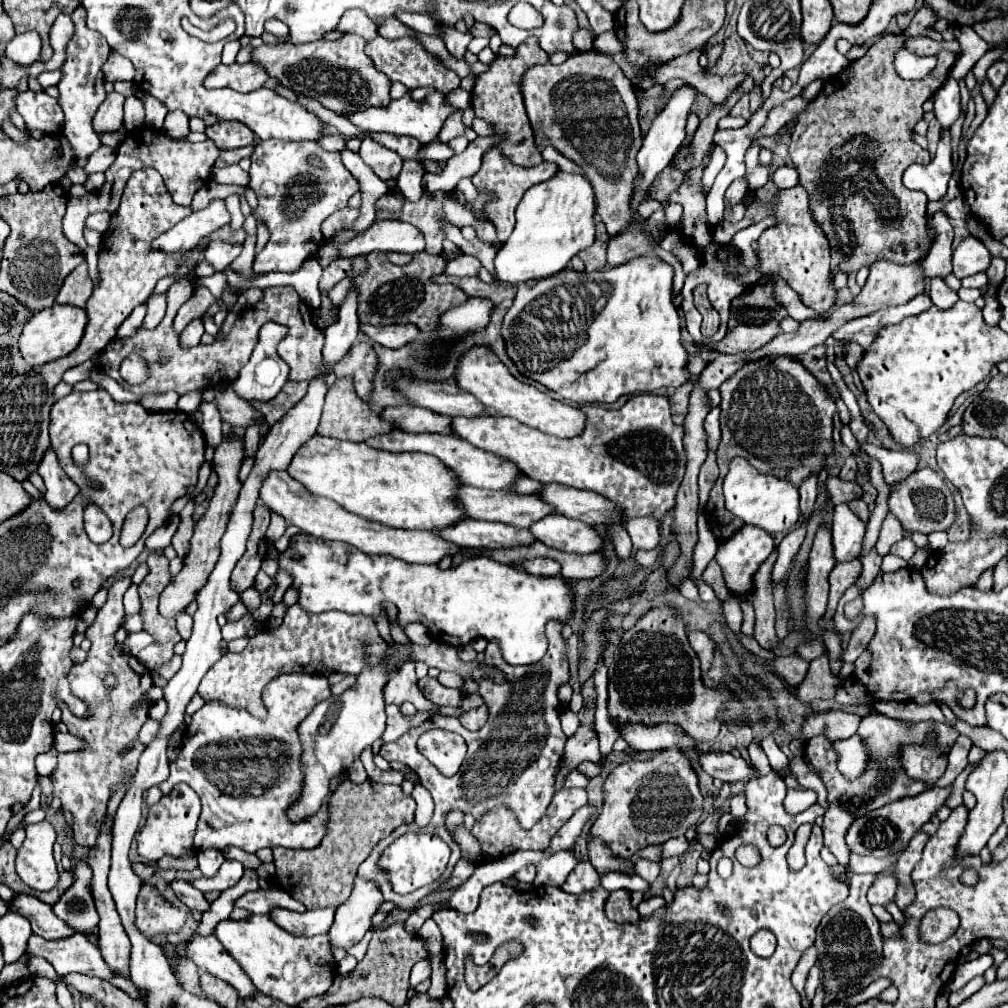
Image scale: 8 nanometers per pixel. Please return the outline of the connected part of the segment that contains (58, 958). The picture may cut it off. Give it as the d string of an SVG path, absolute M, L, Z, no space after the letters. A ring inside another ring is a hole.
M75 933L73 937L67 937L67 939L59 939L59 941L45 941L43 937L39 935L31 935L29 939L29 953L31 955L39 955L39 957L45 957L59 975L69 975L69 973L83 973L83 975L89 975L89 977L99 977L99 979L105 979L109 981L111 985L119 987L121 991L125 991L129 997L133 999L143 999L139 993L137 993L137 987L129 981L129 977L123 977L119 973L115 973L113 969L109 969L109 965L103 961L101 953L99 953L99 947L89 943L85 935L81 933Z

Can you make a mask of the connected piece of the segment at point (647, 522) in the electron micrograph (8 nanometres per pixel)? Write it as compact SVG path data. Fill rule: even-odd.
M641 517L635 521L627 521L627 531L633 539L635 549L655 549L659 543L659 522L653 517Z

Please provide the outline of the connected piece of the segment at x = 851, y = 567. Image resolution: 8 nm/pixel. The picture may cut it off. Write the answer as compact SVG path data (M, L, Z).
M853 559L849 563L837 563L835 569L831 571L829 583L831 583L831 593L829 593L829 605L827 605L827 613L825 617L831 617L835 613L837 601L843 597L845 589L849 589L849 585L857 583L859 575L861 575L861 561Z

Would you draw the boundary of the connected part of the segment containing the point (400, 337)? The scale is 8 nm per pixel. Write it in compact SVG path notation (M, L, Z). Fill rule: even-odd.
M361 323L361 331L373 341L387 349L399 349L419 335L417 327L413 325L365 325Z

